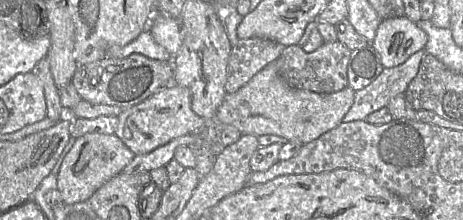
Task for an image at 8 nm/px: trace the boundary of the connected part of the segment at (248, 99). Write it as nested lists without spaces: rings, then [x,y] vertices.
[[[275,60],[236,92],[226,93],[215,120],[221,127],[236,127],[242,135],[278,135],[289,142],[306,144],[339,125],[353,105],[354,97],[355,90],[349,86],[333,93],[292,88],[278,74]]]

